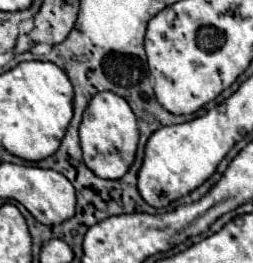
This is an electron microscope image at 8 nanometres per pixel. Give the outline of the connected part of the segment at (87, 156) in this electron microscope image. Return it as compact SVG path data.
M104 91L92 97L80 123L80 143L86 167L102 179L120 179L134 163L138 149L138 123L130 105L116 93Z

